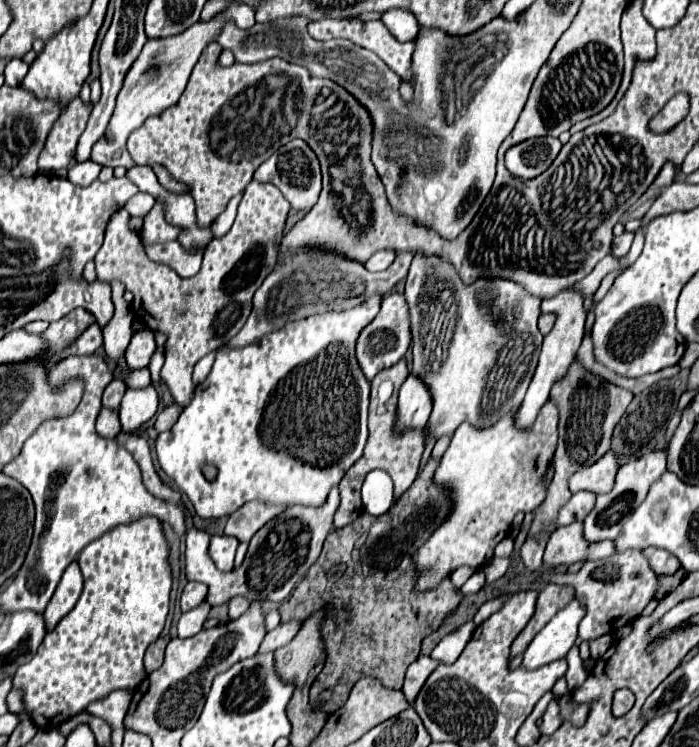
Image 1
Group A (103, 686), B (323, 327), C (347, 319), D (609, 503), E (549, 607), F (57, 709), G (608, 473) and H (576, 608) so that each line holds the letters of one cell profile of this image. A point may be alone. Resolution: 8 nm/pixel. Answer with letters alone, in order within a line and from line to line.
A F
B C
D
E
G
H

